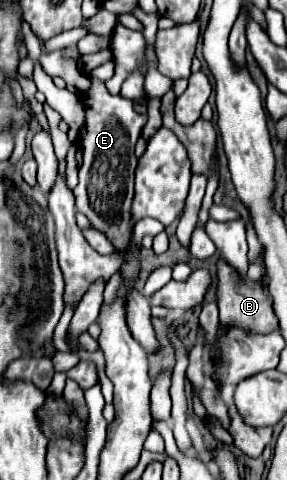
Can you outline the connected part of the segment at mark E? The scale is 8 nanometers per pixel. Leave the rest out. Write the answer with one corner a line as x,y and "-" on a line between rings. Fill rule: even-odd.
92,79
92,89
84,99
86,105
86,125
80,131
78,145
84,153
84,163
80,167
80,183
74,189
76,209
84,213
90,223
108,235
116,249
124,249
132,235
130,205
134,197
134,169
136,155
134,145
146,123
146,115
138,115
132,109
132,101
120,95
110,95
104,81

